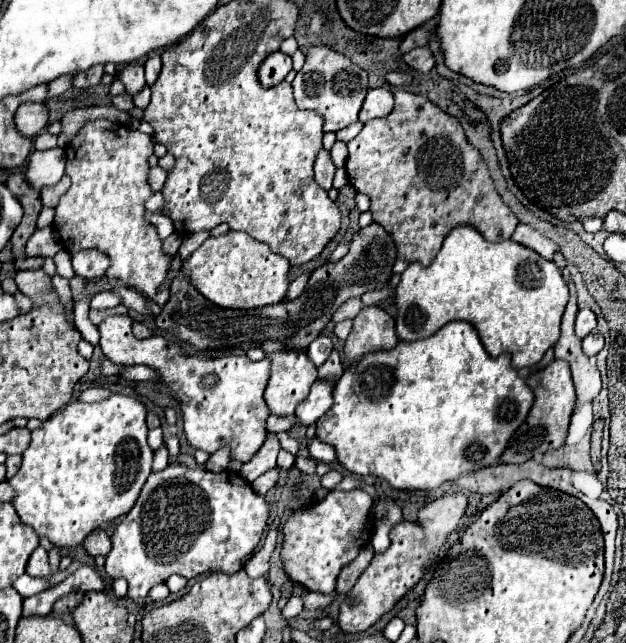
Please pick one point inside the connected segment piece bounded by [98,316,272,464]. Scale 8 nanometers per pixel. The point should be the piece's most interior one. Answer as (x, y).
(221, 400)

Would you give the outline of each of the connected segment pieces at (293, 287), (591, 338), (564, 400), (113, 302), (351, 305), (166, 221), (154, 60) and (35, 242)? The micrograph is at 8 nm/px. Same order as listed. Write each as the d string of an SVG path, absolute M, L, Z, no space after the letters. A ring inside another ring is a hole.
M304 272L304 274L300 274L292 284L290 284L290 290L288 290L288 296L286 296L286 300L294 300L294 298L298 298L300 294L302 294L302 290L304 290L304 286L306 286L306 282L308 282L308 278L310 278L310 272Z
M592 332L582 340L582 350L586 356L596 356L602 348L604 348L604 336L598 332Z
M554 360L546 368L530 374L528 386L532 388L536 400L534 400L534 406L532 406L526 422L512 436L504 456L500 458L500 462L504 462L504 464L522 464L522 462L530 460L532 454L560 448L568 434L570 416L576 406L576 390L574 390L574 382L572 382L572 374L570 374L570 364L566 360Z
M100 292L92 298L90 302L90 310L104 310L104 308L114 308L120 304L120 298L112 292Z
M350 298L350 300L346 300L346 302L340 306L338 312L334 312L332 320L334 320L334 322L340 322L340 320L346 320L346 318L354 318L356 312L360 312L360 308L362 308L362 302L360 302L358 298Z
M148 212L148 220L152 220L152 224L156 224L156 228L160 232L160 238L168 238L174 232L174 224L172 224L172 220L168 216Z
M154 54L154 56L150 56L146 60L144 68L146 68L146 82L148 82L148 86L152 86L152 82L156 82L156 78L160 74L160 66L162 66L162 62L160 62L158 54Z
M54 228L36 230L30 240L26 242L26 256L54 256L58 250L62 250L60 236Z

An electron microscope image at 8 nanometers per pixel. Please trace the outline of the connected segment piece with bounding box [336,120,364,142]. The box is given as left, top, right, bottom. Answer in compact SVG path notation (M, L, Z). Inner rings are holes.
M358 120L354 122L354 124L350 124L350 126L342 128L342 130L338 130L338 132L336 132L336 138L342 140L342 142L348 142L348 140L352 140L352 138L362 130L363 125L364 124Z

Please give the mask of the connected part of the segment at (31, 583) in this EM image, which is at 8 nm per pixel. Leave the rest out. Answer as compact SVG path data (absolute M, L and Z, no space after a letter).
M22 574L12 586L16 588L16 592L22 596L22 598L28 598L32 594L40 594L44 588L48 588L48 580L46 578L34 578L34 576L28 576L28 574Z

